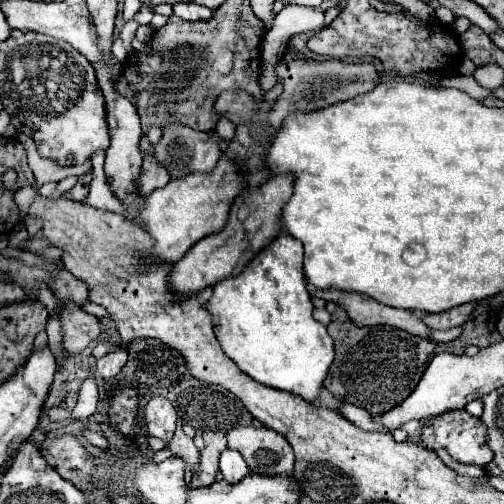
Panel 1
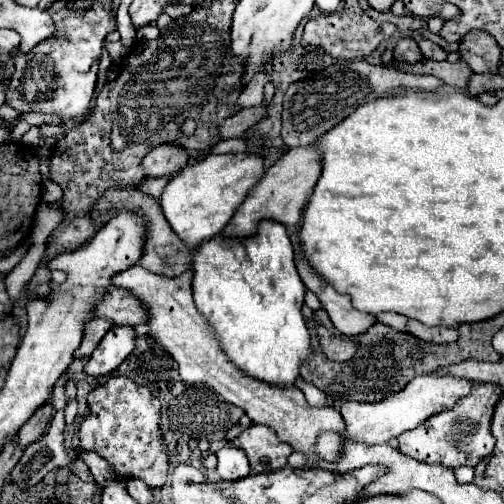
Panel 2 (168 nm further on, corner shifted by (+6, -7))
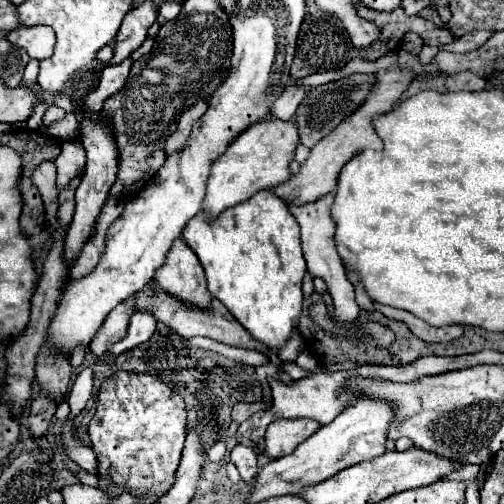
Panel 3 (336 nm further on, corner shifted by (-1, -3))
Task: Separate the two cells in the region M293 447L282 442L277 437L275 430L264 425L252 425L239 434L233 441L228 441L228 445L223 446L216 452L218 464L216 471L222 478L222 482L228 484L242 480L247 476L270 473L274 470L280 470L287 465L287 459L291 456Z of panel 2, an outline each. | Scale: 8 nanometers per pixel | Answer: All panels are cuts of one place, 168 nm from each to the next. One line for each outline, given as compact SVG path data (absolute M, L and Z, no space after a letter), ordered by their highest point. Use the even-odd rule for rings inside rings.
M252 425L228 445L241 447L249 459L252 475L270 473L287 465L293 447L282 442L275 430L264 425Z
M226 445L216 452L216 471L222 482L228 484L251 475L249 459L241 447Z

